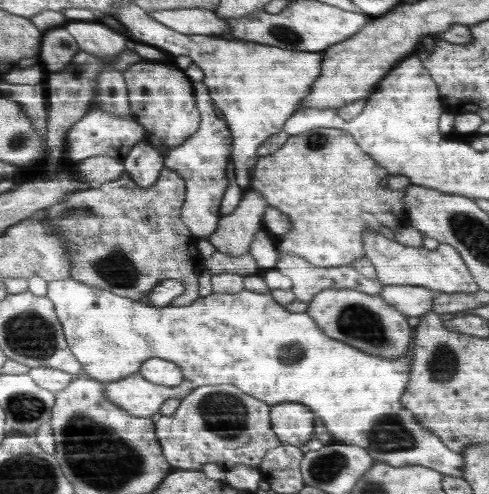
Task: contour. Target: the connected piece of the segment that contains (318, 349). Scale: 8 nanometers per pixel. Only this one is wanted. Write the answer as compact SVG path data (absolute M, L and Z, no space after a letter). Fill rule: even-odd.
M67 279L50 283L47 295L51 297L56 304L56 309L63 323L69 344L74 350L74 353L79 357L79 360L83 363L85 374L92 376L92 378L96 380L104 381L107 384L105 394L108 400L111 403L115 403L117 407L123 408L128 414L135 415L137 418L152 417L154 414L160 412L161 406L164 405L166 401L170 401L173 398L183 399L184 397L188 397L188 394L197 388L226 383L239 387L241 391L251 395L252 398L259 399L260 402L265 402L271 407L282 403L295 402L309 406L309 410L315 412L317 418L323 420L327 432L331 434L331 437L333 437L336 442L363 447L365 451L372 455L375 463L385 462L385 464L389 464L389 466L426 466L431 470L440 471L440 473L444 475L464 478L464 455L457 454L457 452L451 450L449 447L445 447L439 436L433 435L431 431L427 430L428 428L425 427L420 420L417 420L411 411L401 404L404 391L407 390L409 376L411 376L412 356L414 356L414 351L411 346L409 346L409 351L404 357L395 358L395 360L379 358L379 356L369 354L368 351L357 350L356 347L347 346L347 344L339 342L339 340L325 334L316 320L312 318L312 315L305 312L295 313L287 311L284 305L278 303L276 299L273 298L271 292L259 293L243 289L241 292L235 294L211 293L206 297L200 297L199 300L187 306L173 306L169 304L167 306L157 307L151 306L146 302L136 301L131 298L113 294L113 291L110 290L89 286L75 279ZM155 357L174 362L180 367L180 370L183 371L184 378L181 385L161 386L153 382L148 382L145 378L142 378L140 374L141 365L149 358Z

